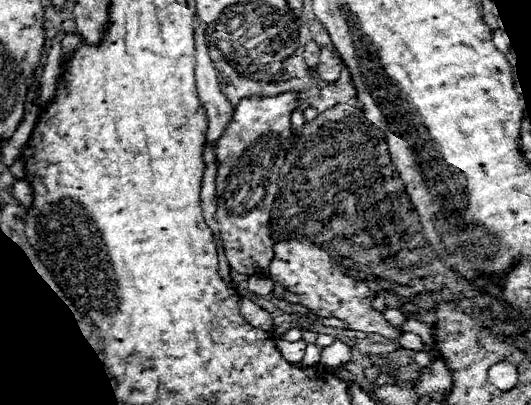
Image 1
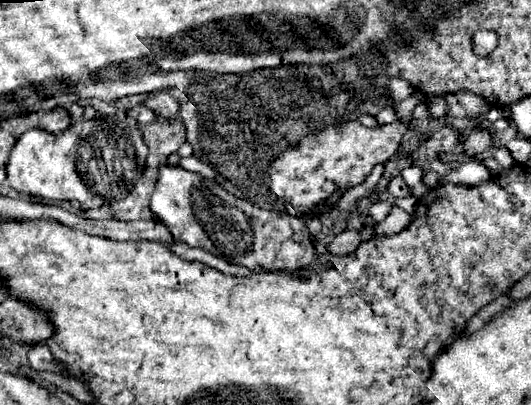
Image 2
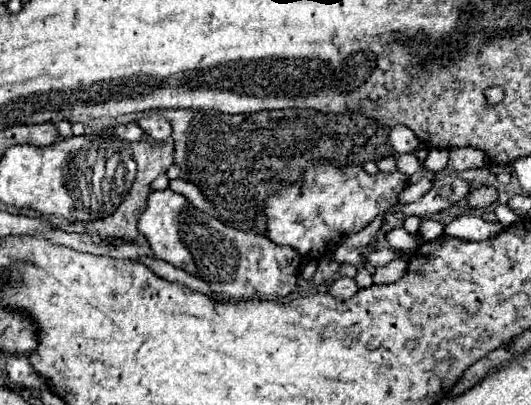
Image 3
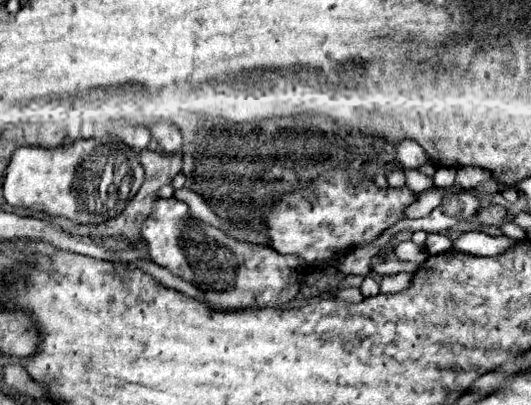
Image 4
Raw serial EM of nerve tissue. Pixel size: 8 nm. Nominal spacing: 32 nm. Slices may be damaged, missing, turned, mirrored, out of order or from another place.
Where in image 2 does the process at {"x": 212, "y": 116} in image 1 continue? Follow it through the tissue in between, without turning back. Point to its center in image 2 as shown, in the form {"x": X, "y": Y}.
{"x": 155, "y": 231}

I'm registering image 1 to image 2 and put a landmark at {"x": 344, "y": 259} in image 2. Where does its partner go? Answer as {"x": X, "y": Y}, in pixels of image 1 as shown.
{"x": 244, "y": 320}

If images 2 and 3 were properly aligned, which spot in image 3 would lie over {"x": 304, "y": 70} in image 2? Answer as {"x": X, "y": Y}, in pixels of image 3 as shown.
{"x": 311, "y": 115}

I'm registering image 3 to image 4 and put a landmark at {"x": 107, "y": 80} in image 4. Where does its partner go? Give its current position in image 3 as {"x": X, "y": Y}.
{"x": 112, "y": 74}

